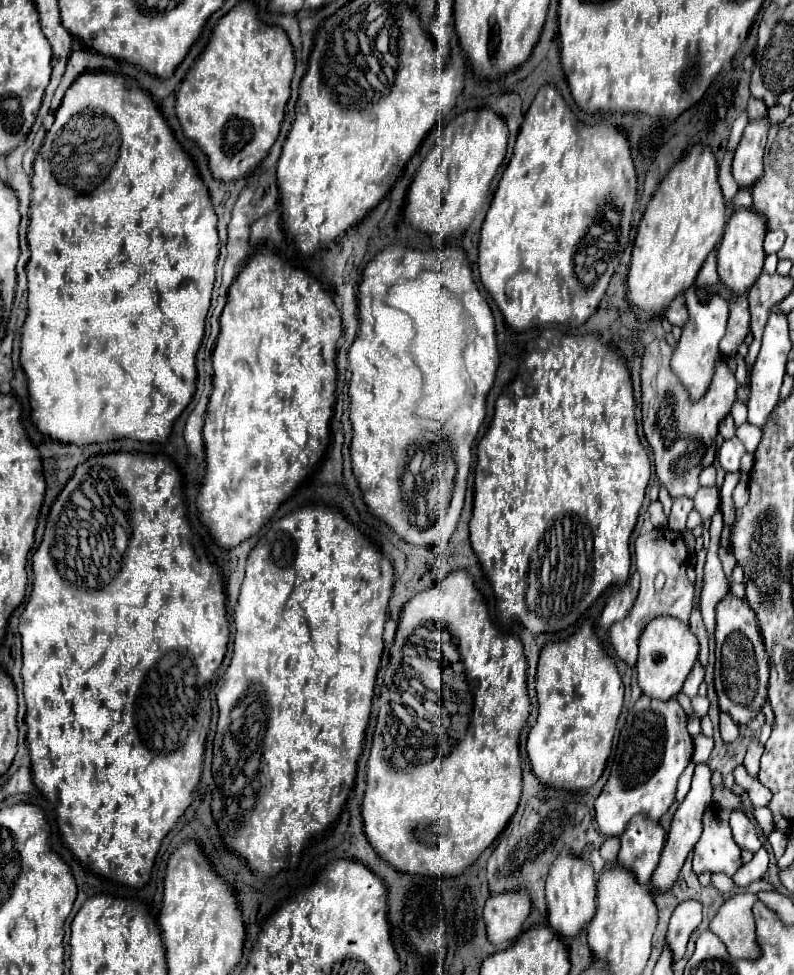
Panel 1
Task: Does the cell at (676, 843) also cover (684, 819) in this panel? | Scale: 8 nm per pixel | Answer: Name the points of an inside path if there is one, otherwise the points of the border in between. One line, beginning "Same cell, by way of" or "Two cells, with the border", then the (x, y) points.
Same cell, by way of (679, 832)

